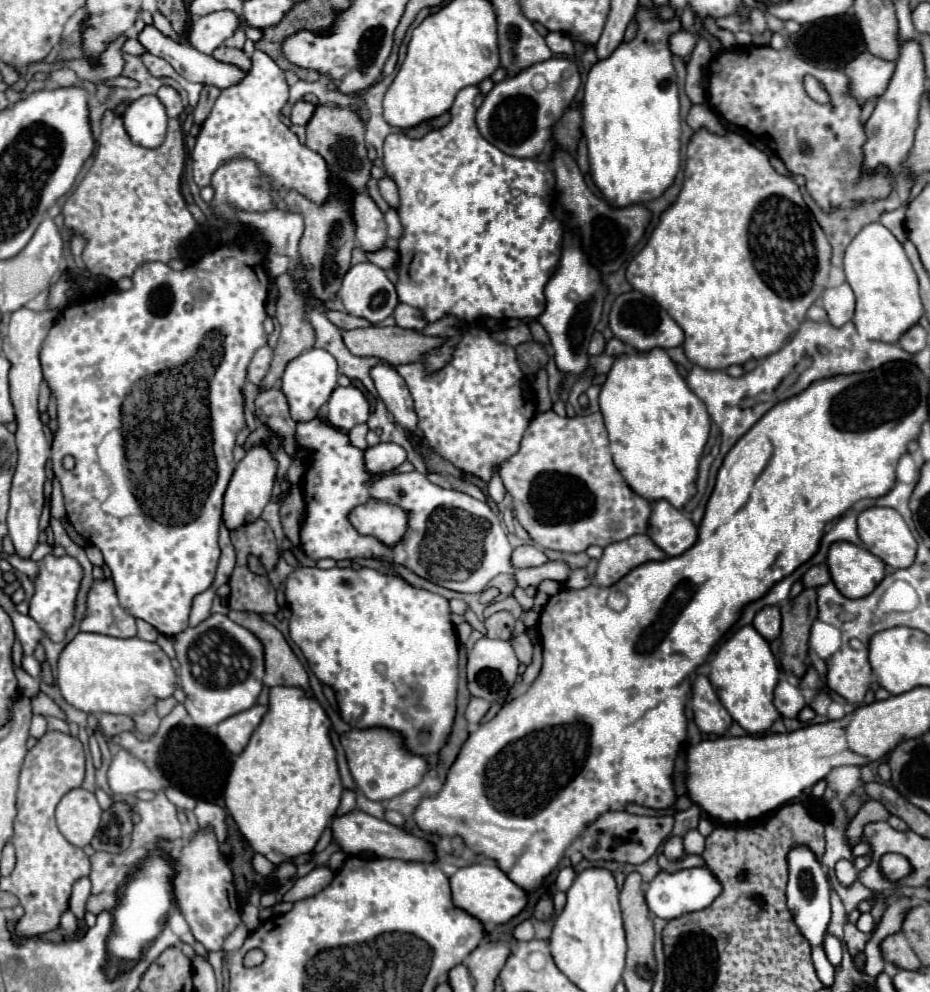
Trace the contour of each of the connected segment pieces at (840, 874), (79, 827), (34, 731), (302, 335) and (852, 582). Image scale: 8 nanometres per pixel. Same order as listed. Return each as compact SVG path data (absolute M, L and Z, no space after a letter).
M838 861L836 863L836 877L838 877L838 881L840 881L840 885L844 885L844 887L850 887L856 879L858 879L858 871L856 871L856 867L854 867L854 863L850 863L850 861Z
M78 787L62 797L56 807L56 823L60 833L76 847L86 847L98 831L102 809L94 793Z
M34 715L32 717L32 725L30 725L30 735L40 739L48 729L48 723L46 723L46 717L44 715Z
M288 273L276 277L276 287L278 287L278 299L276 299L276 319L280 323L280 339L278 339L278 345L274 347L274 357L272 357L272 363L270 363L270 371L266 373L266 377L262 379L262 383L258 385L258 393L266 391L266 389L272 389L280 377L282 377L282 371L284 367L288 365L288 361L292 361L294 357L298 357L300 353L308 351L312 345L314 345L314 331L310 327L310 323L306 321L304 317L304 295L300 295L296 289L294 289L294 283L292 283L292 277Z
M848 541L832 543L826 565L836 589L850 599L866 597L884 579L884 561Z

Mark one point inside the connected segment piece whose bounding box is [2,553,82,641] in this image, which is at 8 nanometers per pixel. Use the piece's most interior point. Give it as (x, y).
(56, 579)

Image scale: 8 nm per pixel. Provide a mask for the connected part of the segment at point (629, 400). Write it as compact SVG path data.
M660 347L646 353L622 353L612 363L606 381L600 391L600 411L604 415L604 425L610 439L610 451L614 463L626 483L648 501L666 499L676 509L682 509L684 503L696 493L696 475L698 463L708 441L710 417L702 401L692 393L686 381L680 377L674 361Z

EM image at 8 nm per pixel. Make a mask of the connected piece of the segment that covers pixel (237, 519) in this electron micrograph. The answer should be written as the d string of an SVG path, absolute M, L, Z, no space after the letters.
M262 441L254 447L250 447L244 455L244 459L236 465L236 471L230 479L230 485L226 489L224 495L224 525L228 529L236 529L238 525L256 521L262 513L262 509L266 507L266 503L272 497L272 487L276 483L276 471L278 471L278 461L274 457L274 453L268 449L268 443Z

